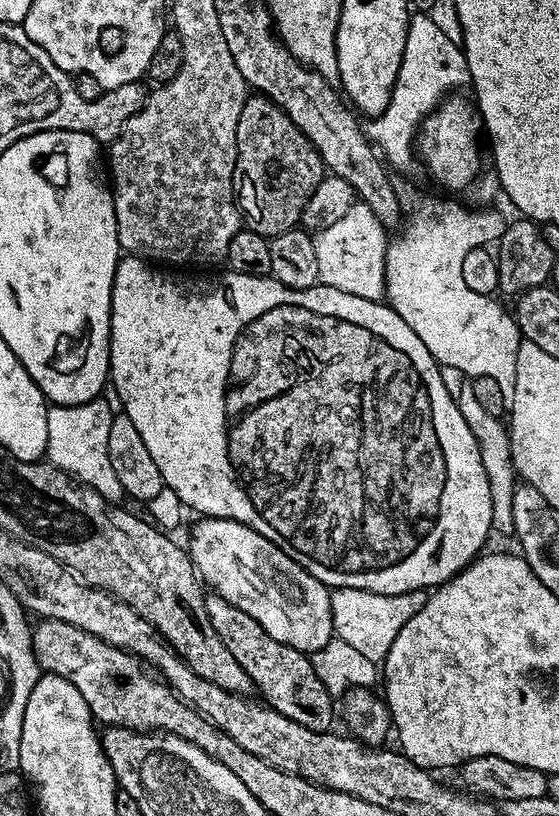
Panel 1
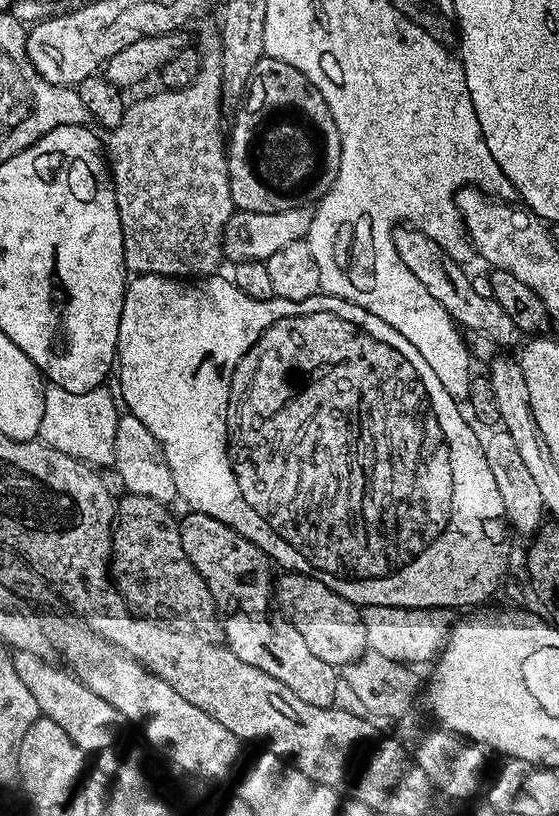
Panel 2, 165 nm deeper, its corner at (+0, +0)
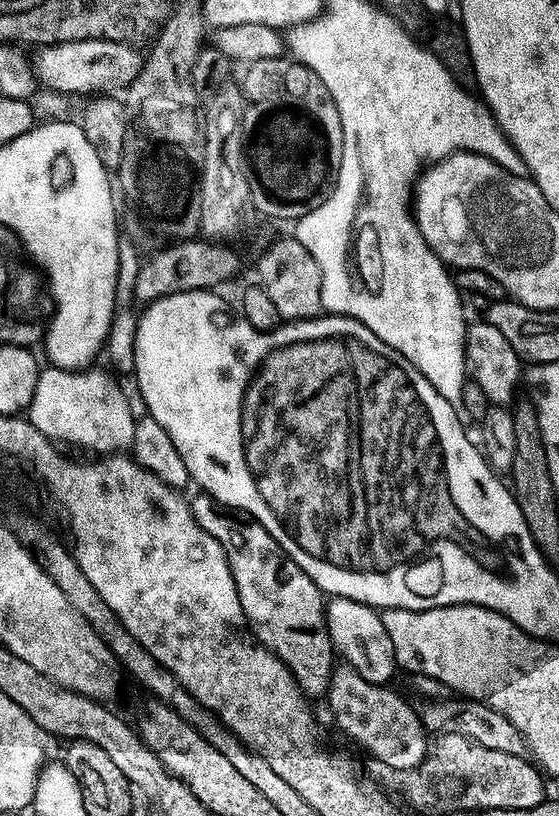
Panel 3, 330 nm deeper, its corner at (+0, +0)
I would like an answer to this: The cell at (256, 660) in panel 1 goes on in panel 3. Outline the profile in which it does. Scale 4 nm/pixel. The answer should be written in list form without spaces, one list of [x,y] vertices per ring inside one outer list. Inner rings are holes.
[[[203,494],[191,497],[190,503],[198,526],[202,526],[202,530],[206,530],[206,534],[213,536],[228,553],[228,565],[234,574],[234,582],[238,590],[238,602],[242,602],[244,618],[252,635],[288,667],[305,696],[323,697],[330,686],[334,667],[334,649],[328,633],[325,593],[320,591],[309,573],[301,565],[295,564],[278,546],[278,542],[274,542],[270,530],[266,530],[266,526],[262,526],[253,516]]]

